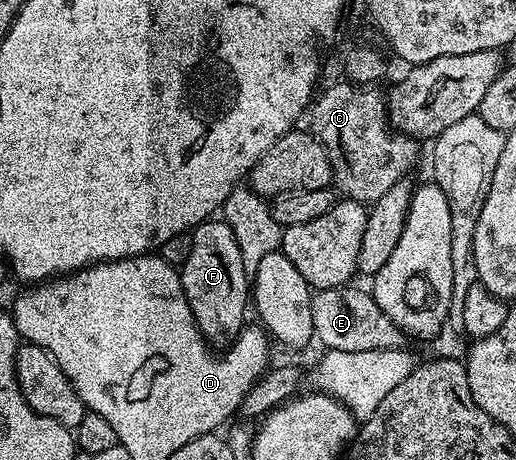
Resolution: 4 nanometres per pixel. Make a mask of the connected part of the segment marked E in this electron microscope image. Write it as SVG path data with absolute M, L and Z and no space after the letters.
M349 283L313 292L315 340L321 341L325 350L334 351L382 351L405 348L406 334L382 311L382 307L378 307L367 288L355 289L354 286L355 284Z

